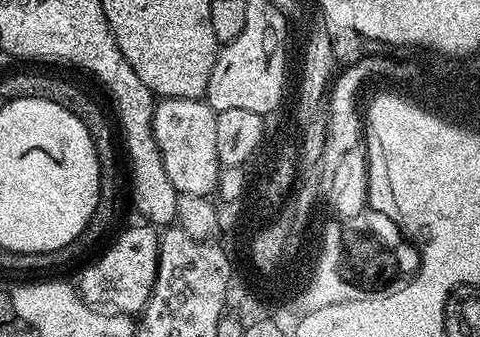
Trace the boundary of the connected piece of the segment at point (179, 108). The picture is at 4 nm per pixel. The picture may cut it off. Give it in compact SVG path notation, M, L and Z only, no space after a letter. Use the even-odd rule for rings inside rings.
M163 98L154 107L154 135L164 160L164 172L179 194L210 196L217 191L220 163L216 152L216 112L202 98Z

